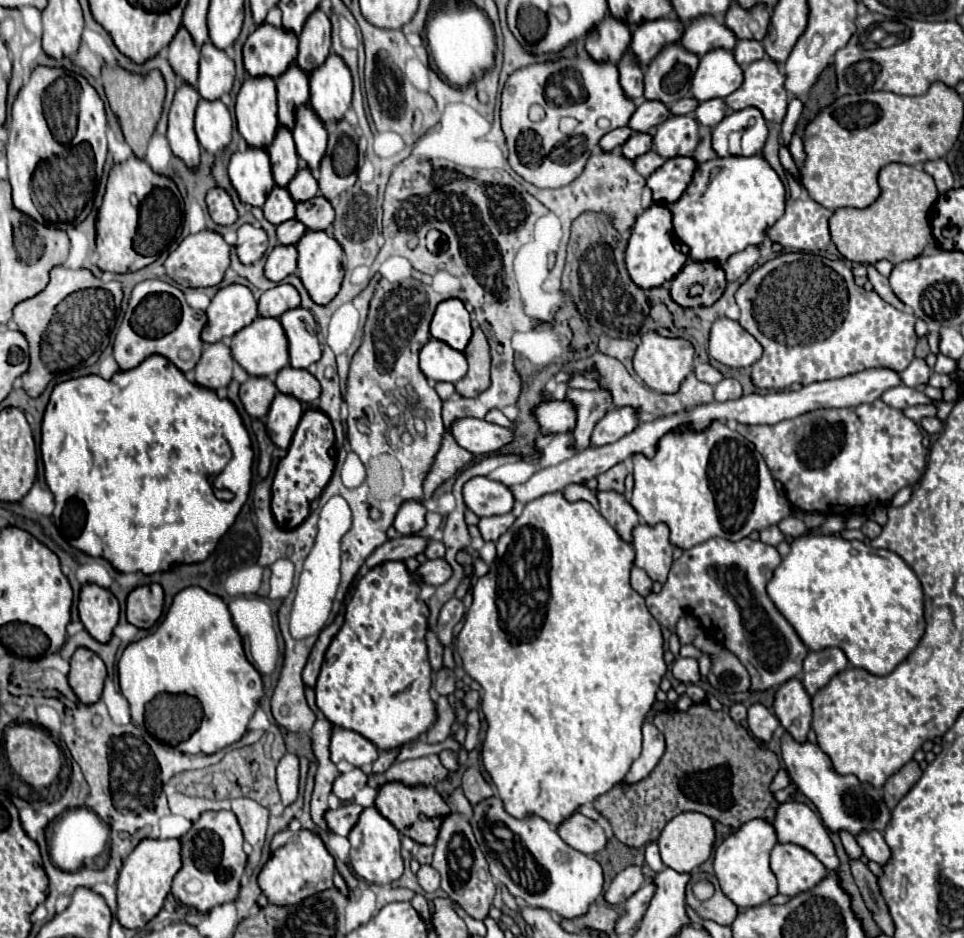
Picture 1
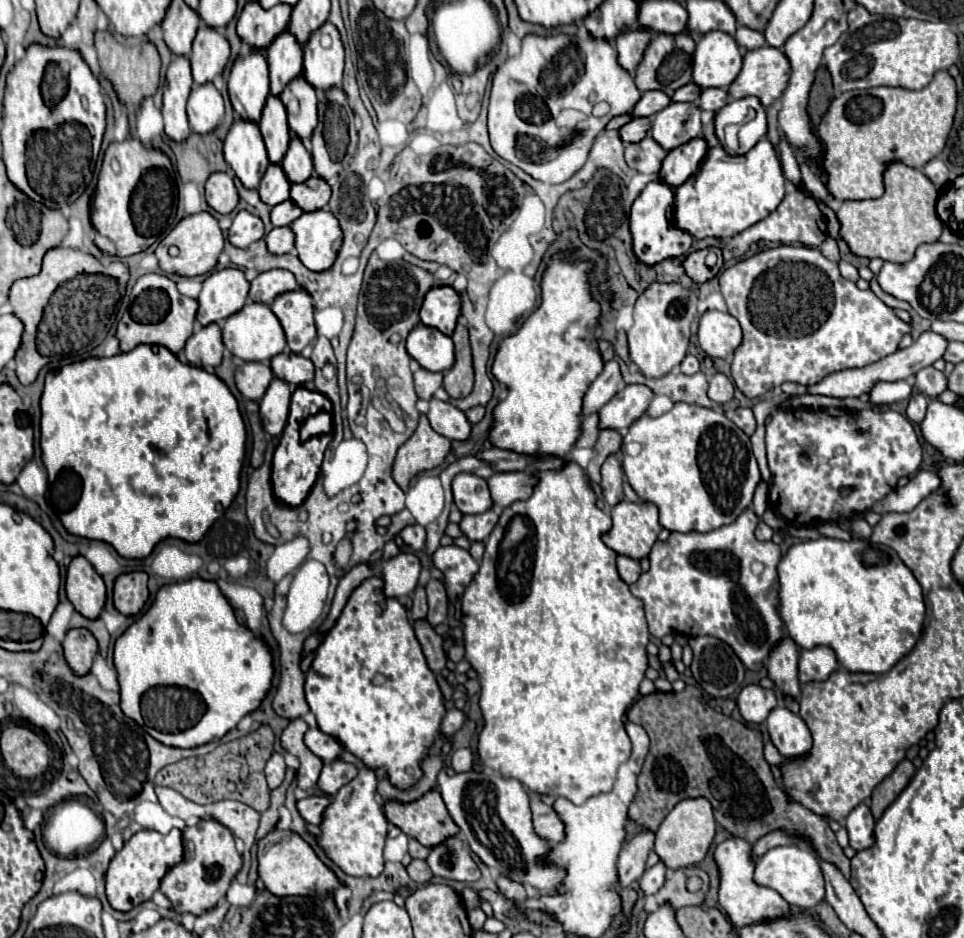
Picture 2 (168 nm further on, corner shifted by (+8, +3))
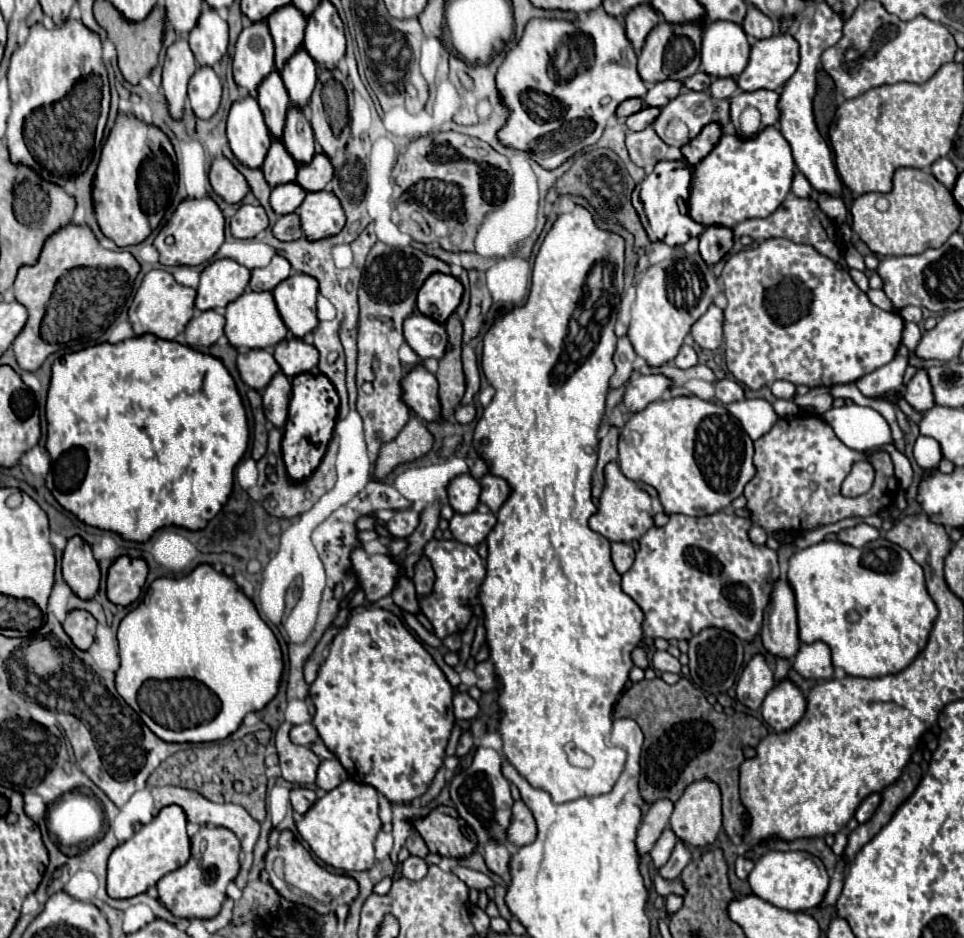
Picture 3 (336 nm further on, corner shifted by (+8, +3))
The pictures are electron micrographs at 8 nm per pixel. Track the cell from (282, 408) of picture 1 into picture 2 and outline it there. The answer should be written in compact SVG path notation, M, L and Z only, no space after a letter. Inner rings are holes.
M273 379L267 393L261 399L261 423L263 429L277 437L283 433L283 427L287 423L289 415L289 403L291 403L291 389L281 379Z

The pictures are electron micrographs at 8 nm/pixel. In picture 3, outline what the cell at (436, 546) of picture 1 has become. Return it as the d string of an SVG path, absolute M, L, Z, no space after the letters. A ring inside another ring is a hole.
M403 509L403 511L395 511L393 519L387 521L387 531L393 537L409 537L415 527L419 523L419 513L413 509Z

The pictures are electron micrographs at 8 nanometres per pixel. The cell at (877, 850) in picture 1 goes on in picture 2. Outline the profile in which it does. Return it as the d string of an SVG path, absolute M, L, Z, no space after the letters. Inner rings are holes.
M861 803L847 815L845 827L847 827L847 833L849 833L849 845L855 851L873 847L873 843L875 843L875 833L873 833L875 819L873 819L867 805Z

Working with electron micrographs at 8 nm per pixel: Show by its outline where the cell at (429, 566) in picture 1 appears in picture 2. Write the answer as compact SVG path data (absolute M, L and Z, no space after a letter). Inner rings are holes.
M399 553L397 557L383 563L385 595L387 597L411 595L419 585L421 569L423 569L421 559L415 553Z

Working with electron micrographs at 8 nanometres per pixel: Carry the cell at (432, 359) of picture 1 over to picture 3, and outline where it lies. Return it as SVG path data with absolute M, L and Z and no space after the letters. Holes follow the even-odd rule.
M413 313L405 319L403 331L405 341L421 359L439 359L439 355L443 355L443 347L447 345L447 333L445 327L435 319L421 313Z

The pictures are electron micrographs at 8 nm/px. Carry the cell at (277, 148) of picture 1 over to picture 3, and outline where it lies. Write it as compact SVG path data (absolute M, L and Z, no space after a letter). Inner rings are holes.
M273 69L257 87L257 101L261 105L261 111L265 115L265 123L275 139L283 135L287 107L289 107L289 95L283 85L281 73Z

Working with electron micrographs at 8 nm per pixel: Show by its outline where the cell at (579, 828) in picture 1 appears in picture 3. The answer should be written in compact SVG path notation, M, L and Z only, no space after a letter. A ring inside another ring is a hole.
M517 799L511 807L511 813L513 815L511 815L511 825L507 829L507 841L515 847L531 843L531 839L535 839L535 819L531 811L521 799Z

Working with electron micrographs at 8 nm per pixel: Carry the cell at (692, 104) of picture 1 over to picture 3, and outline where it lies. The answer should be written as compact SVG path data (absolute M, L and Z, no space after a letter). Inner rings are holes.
M697 71L695 75L691 75L691 77L685 79L685 87L693 89L693 91L703 91L709 85L711 85L711 77L707 73L703 73L703 71Z

